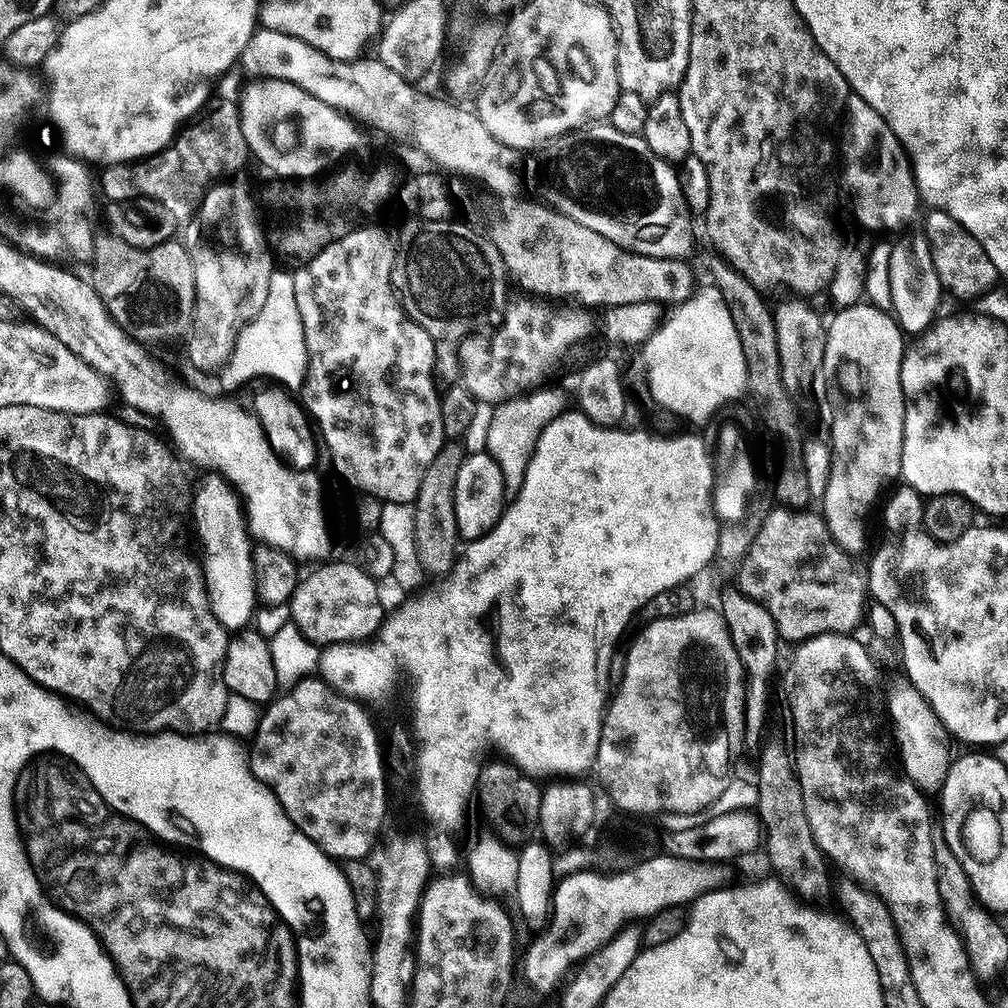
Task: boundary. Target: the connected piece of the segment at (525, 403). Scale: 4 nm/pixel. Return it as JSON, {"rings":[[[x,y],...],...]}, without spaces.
{"rings":[[[533,390],[523,396],[516,396],[514,399],[505,400],[493,407],[493,412],[486,428],[486,451],[498,462],[502,470],[504,492],[507,497],[515,496],[521,488],[522,480],[525,477],[526,466],[534,454],[534,446],[546,430],[555,416],[565,411],[566,404],[556,392],[544,392],[545,390]]]}

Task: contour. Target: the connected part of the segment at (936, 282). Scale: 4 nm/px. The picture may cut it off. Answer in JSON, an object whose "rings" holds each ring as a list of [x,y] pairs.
{"rings":[[[920,234],[910,246],[895,245],[891,252],[890,286],[893,315],[905,335],[923,335],[939,315],[938,308],[944,291],[938,272],[934,267],[933,255],[930,254],[929,242]]]}

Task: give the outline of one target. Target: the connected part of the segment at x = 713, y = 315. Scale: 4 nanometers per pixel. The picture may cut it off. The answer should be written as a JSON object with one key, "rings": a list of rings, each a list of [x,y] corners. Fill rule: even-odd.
{"rings":[[[715,286],[701,287],[693,293],[689,300],[684,300],[671,309],[672,312],[660,320],[657,327],[649,334],[642,344],[644,350],[644,364],[642,374],[668,374],[668,388],[662,390],[662,394],[653,394],[651,403],[692,424],[704,424],[719,408],[740,400],[748,392],[748,371],[746,370],[746,354],[742,354],[742,341],[738,338],[738,330],[734,318],[730,318],[730,310],[722,298],[720,291]],[[696,364],[700,370],[700,376],[690,378],[690,374],[696,374]]]}

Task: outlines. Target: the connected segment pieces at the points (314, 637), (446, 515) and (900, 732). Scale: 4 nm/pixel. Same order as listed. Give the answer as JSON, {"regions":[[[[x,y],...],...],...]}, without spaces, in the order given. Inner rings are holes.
{"regions":[[[[348,560],[328,563],[313,567],[316,569],[297,584],[290,601],[291,623],[296,624],[308,640],[321,646],[364,642],[375,637],[386,619],[384,604],[380,601],[381,585],[366,574],[359,563],[352,561],[351,564]]],[[[445,443],[438,450],[434,462],[426,466],[426,474],[422,474],[422,486],[418,486],[414,501],[414,535],[418,559],[429,577],[447,577],[462,551],[458,518],[454,518],[454,482],[458,478],[458,466],[462,466],[466,452],[456,444],[459,443]]],[[[904,686],[904,689],[895,696],[889,695],[887,702],[893,722],[895,743],[904,744],[902,766],[907,776],[925,793],[935,793],[943,784],[948,766],[954,759],[953,753],[948,753],[948,744],[950,745],[948,731],[940,725],[940,719],[934,714],[933,708],[914,687]]]]}

